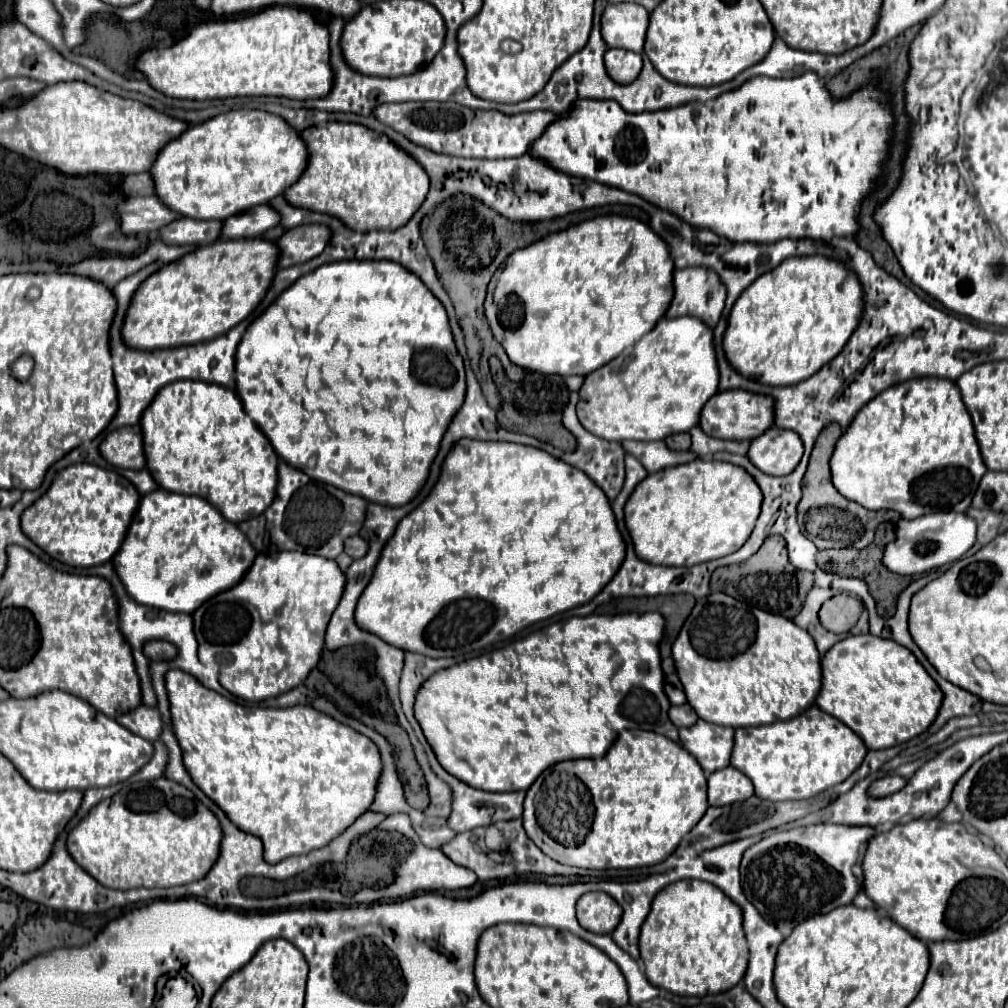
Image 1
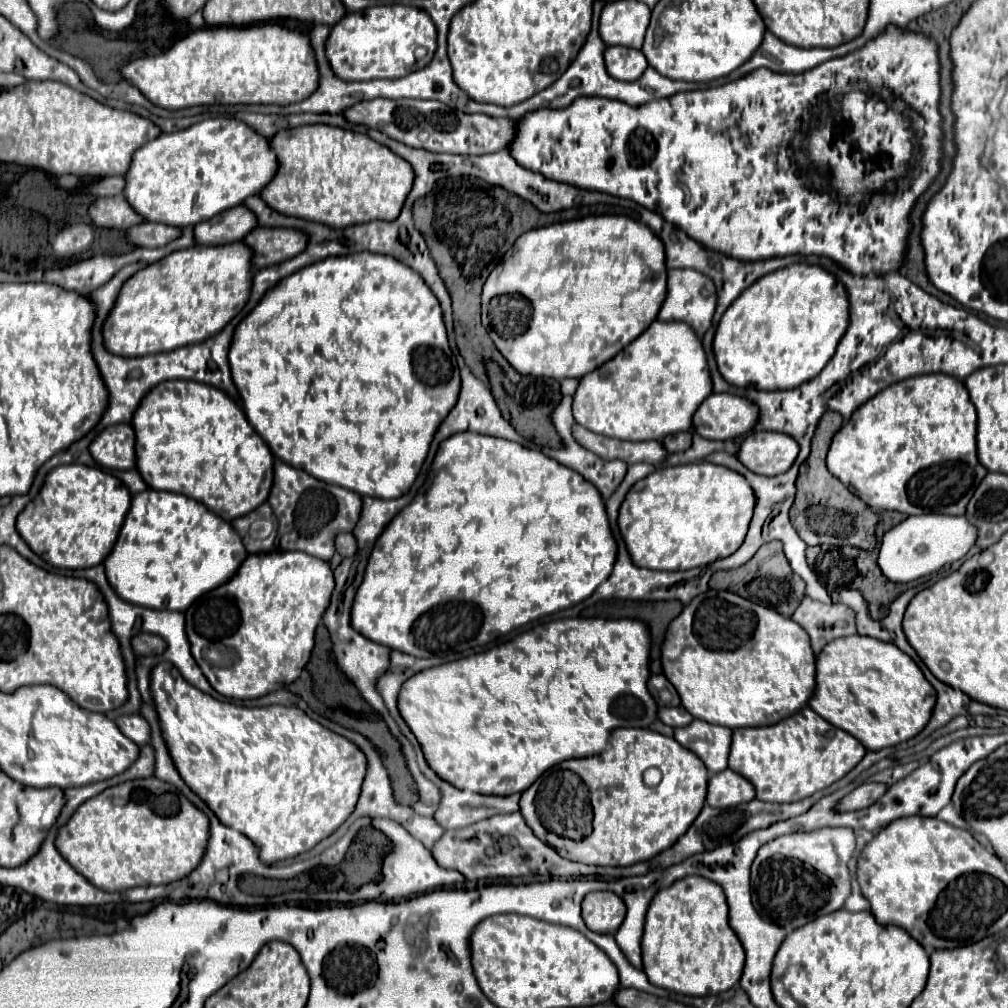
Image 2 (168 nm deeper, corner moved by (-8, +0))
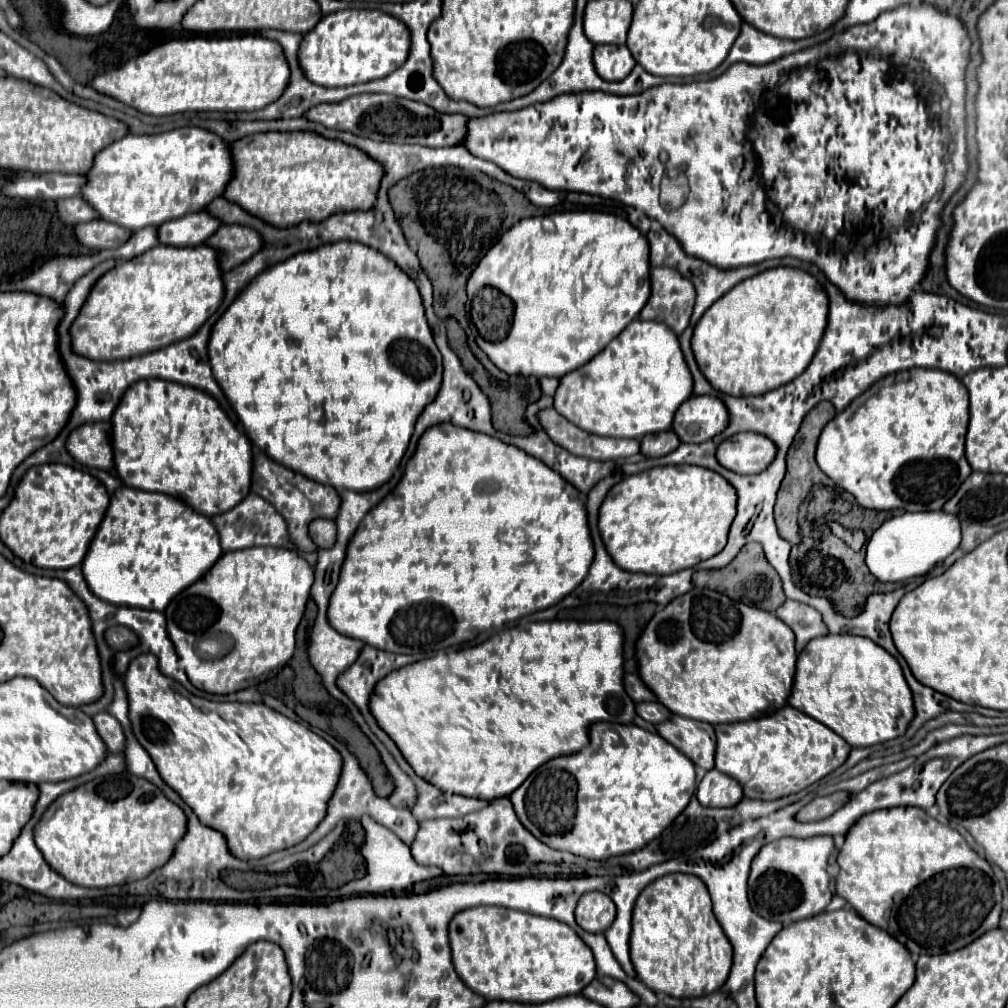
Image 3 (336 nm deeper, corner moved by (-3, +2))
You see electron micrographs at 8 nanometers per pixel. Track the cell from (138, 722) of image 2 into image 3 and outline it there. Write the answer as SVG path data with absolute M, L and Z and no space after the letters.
M100 712L92 718L100 738L106 744L108 754L118 754L124 750L124 734L122 734L122 726L118 724L118 720L106 712Z

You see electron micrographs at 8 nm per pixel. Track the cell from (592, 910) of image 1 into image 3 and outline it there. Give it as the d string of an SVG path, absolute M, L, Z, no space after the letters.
M586 892L578 900L576 922L586 932L604 932L616 918L614 902L602 892Z

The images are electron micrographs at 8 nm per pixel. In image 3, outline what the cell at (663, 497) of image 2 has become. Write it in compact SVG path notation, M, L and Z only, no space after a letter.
M658 466L646 472L626 476L622 482L614 484L600 510L598 510L598 530L606 552L614 564L626 572L644 574L674 574L684 568L692 568L698 562L712 558L726 546L730 522L736 514L734 488L716 472L700 466Z

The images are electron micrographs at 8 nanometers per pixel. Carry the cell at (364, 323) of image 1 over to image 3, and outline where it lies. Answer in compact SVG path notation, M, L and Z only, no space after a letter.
M334 242L320 246L318 250L294 254L294 258L288 258L286 262L280 262L278 266L258 274L258 278L254 278L238 294L238 298L212 326L208 358L218 386L232 404L244 428L244 434L256 448L260 448L264 454L270 454L270 458L274 458L276 462L282 462L282 466L290 466L290 470L298 470L298 474L314 478L314 482L356 492L374 490L390 480L408 448L418 414L426 408L426 404L430 404L430 400L434 400L434 394L438 394L438 386L442 382L442 356L432 340L418 288L404 270L398 270L398 266L390 262L390 258L358 242Z

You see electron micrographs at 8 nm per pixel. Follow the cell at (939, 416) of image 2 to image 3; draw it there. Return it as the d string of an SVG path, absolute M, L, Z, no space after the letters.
M910 368L910 370L902 370L902 372L894 372L886 378L882 378L878 384L870 386L864 394L860 394L846 410L842 410L840 414L836 414L826 428L822 430L820 438L818 438L818 448L816 448L816 462L820 466L820 470L830 476L834 480L834 484L838 484L840 488L844 488L846 492L850 492L856 502L862 508L874 508L874 510L908 510L908 512L920 512L920 510L940 510L944 506L944 502L948 498L952 498L952 494L958 490L958 486L968 478L968 474L972 472L970 464L964 458L964 436L966 436L966 428L968 428L968 390L966 386L954 378L954 374L944 372L944 370L930 370L930 368Z

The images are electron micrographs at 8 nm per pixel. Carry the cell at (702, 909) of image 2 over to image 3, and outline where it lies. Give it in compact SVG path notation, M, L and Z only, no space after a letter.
M666 874L648 884L632 912L630 958L636 976L654 992L700 998L718 990L732 966L732 946L714 918L706 886L692 874Z

